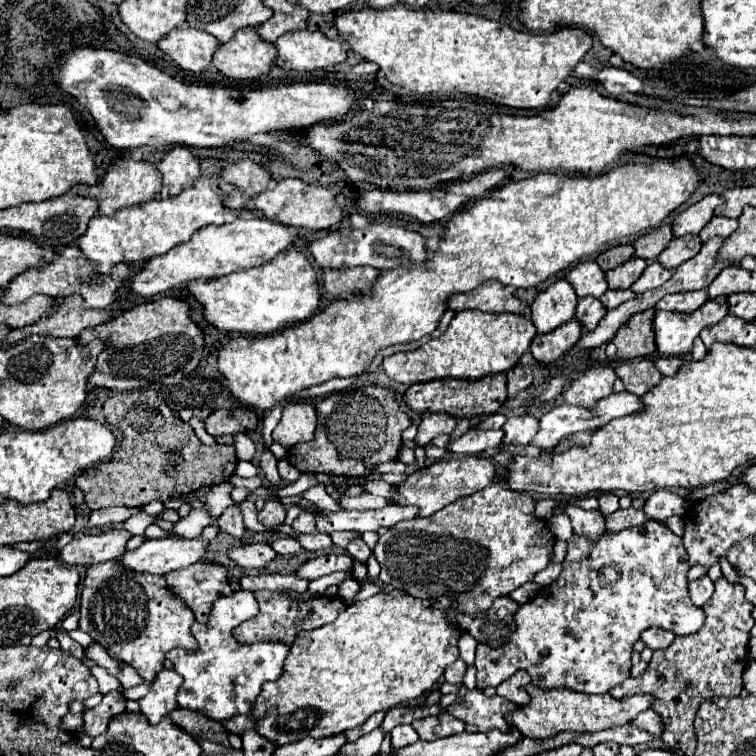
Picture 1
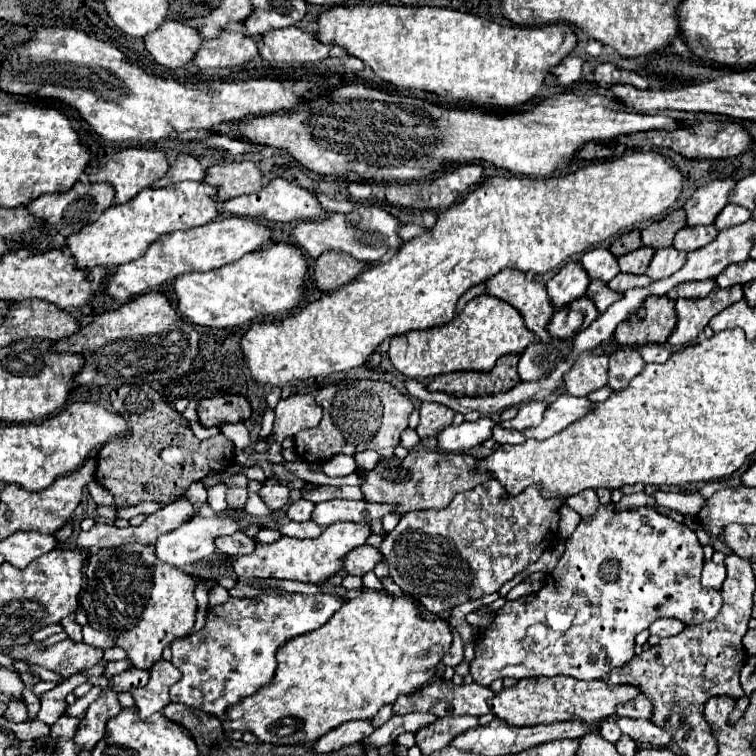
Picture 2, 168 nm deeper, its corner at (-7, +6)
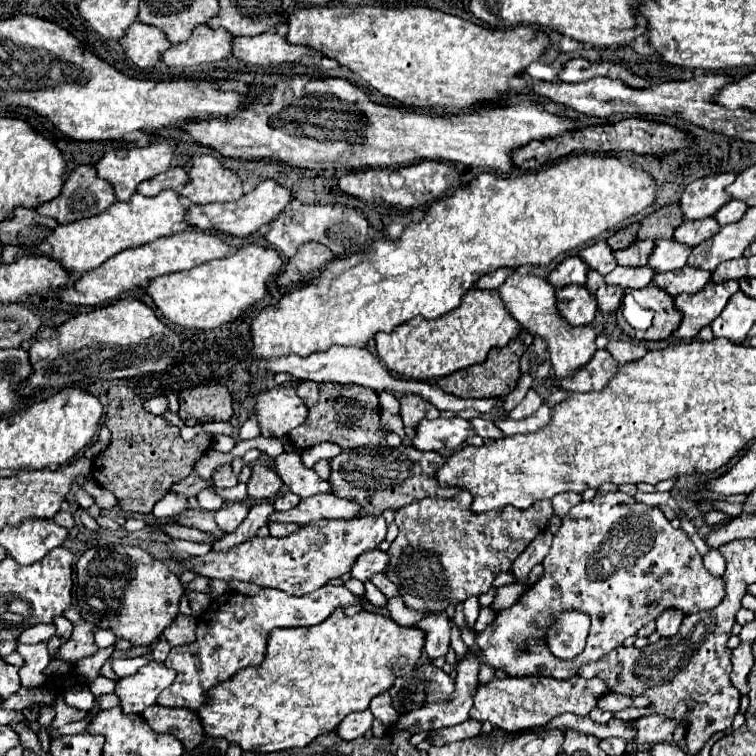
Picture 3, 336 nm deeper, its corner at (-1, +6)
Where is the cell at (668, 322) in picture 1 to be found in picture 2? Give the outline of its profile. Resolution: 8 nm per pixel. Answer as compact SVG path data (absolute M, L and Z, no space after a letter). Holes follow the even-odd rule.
M739 284L731 288L713 288L709 296L699 298L699 300L677 300L675 310L677 310L677 326L675 332L669 336L671 346L685 346L691 340L703 332L703 328L709 324L709 320L725 310L727 306L739 302L743 298L743 288Z

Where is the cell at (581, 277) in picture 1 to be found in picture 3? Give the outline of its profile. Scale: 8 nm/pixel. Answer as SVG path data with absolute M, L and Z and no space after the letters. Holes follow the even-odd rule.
M595 242L595 244L591 244L589 248L581 250L579 256L581 256L581 260L583 260L591 270L597 270L601 276L607 276L607 274L617 266L611 248L609 248L605 242Z

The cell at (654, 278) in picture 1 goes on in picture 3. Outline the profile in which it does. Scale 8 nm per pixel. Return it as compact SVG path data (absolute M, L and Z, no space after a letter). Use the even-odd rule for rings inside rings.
M659 240L659 242L655 242L653 254L649 256L649 266L655 272L681 270L687 264L689 252L691 252L691 248L675 242L675 240Z

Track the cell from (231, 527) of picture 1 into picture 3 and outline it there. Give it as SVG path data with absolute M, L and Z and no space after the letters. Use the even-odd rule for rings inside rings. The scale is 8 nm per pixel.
M221 466L213 472L213 482L217 488L231 488L237 486L237 476L231 472L231 466Z

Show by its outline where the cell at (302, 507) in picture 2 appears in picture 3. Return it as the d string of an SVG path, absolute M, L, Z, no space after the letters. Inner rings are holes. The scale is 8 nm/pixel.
M289 492L289 494L285 494L285 496L279 496L273 506L275 506L275 510L283 512L283 510L289 510L289 508L295 508L299 502L301 502L301 498Z

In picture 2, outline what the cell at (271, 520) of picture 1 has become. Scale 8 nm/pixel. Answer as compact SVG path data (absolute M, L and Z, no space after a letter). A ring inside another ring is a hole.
M267 478L259 490L259 496L269 506L269 510L279 510L289 502L289 488L275 478Z

